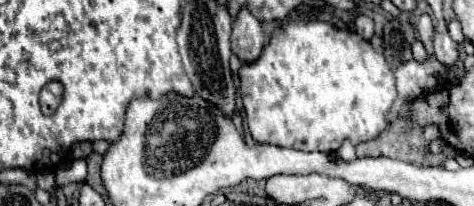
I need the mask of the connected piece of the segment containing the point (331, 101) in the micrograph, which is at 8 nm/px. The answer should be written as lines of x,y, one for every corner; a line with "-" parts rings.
290,20
286,22
286,26
278,28
270,40
270,44
266,44
262,56
254,62
254,64
246,64
240,68
240,96
242,96
242,104
246,110
246,118
248,118
248,128
252,132
252,138
260,144
276,144
276,146
284,146
284,148
298,148
298,150
320,150
320,152
332,152
338,150
340,144
344,140
350,140
354,146
360,142
368,142
374,140
384,128
386,128
386,112
390,110
392,102
396,100
396,80
392,74
392,68
388,66
386,58
376,52
372,48
372,44
368,40
364,40
362,36
358,36
356,32
348,32
348,30
338,30
332,24
326,22
304,22
304,20

